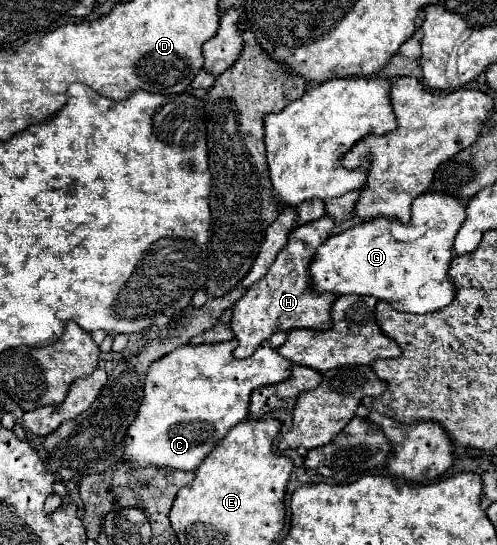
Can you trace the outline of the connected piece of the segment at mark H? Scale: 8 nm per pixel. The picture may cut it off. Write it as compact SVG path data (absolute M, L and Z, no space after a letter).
M330 216L294 228L288 236L288 244L278 252L268 274L260 278L256 284L252 284L248 292L232 306L234 314L230 328L238 340L238 346L234 350L236 358L252 356L254 350L274 332L280 330L288 332L294 328L324 330L332 326L330 308L332 302L336 300L336 294L316 294L310 286L310 274L308 274L308 266L316 254L316 248L328 240L332 228L334 220Z

